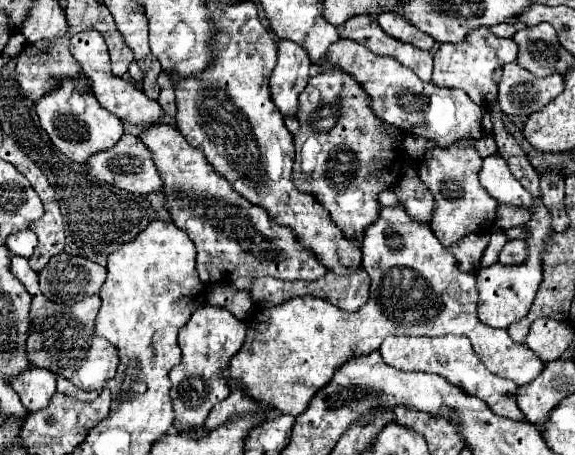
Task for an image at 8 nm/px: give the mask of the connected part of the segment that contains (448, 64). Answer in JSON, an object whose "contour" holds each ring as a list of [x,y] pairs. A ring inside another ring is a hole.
{"contour":[[[479,28],[461,44],[441,44],[435,52],[435,68],[431,76],[431,84],[439,88],[459,88],[479,106],[493,106],[497,100],[497,86],[493,84],[493,70],[503,66],[505,62],[517,60],[517,44],[513,40],[501,40],[489,32],[489,28]]]}

